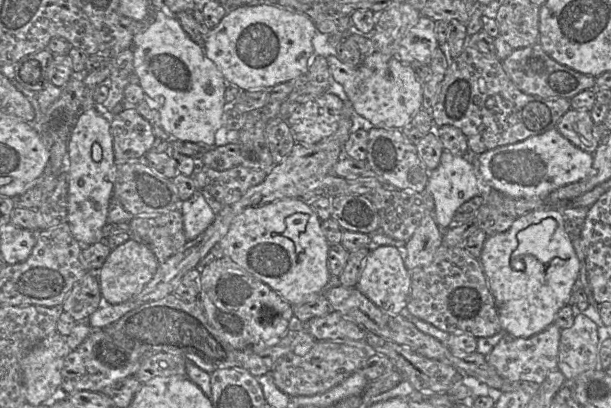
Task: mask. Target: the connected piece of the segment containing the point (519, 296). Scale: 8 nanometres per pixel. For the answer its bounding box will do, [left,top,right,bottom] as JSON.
[479,206,580,338]

